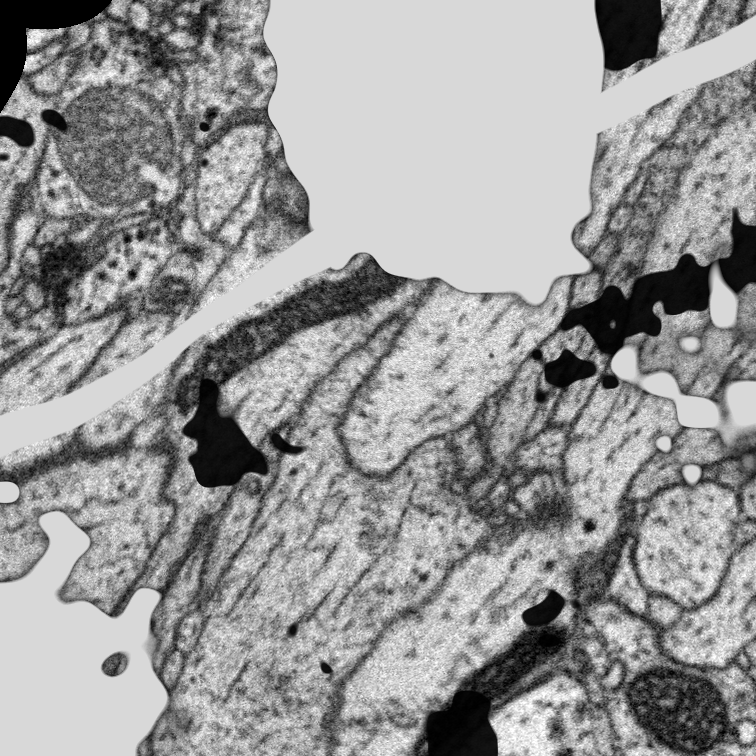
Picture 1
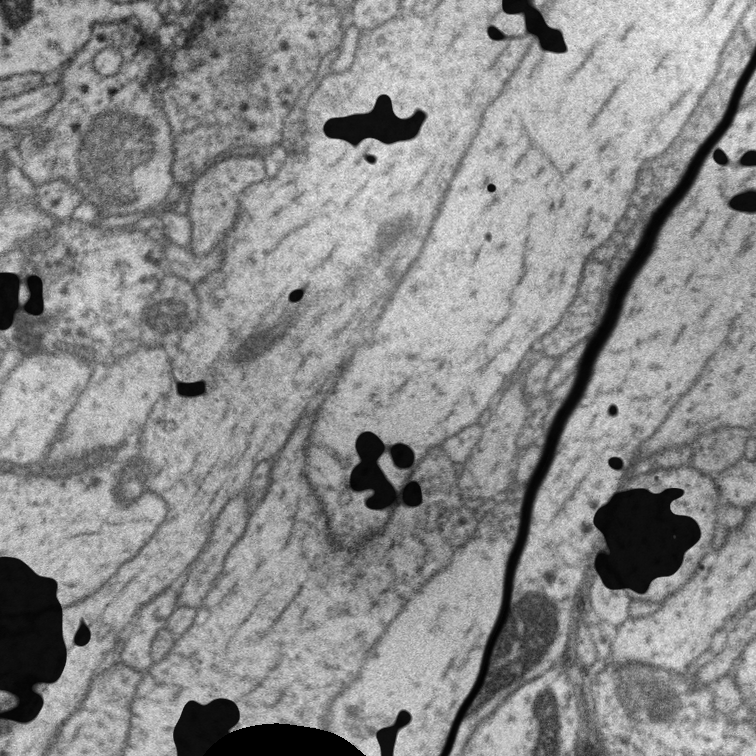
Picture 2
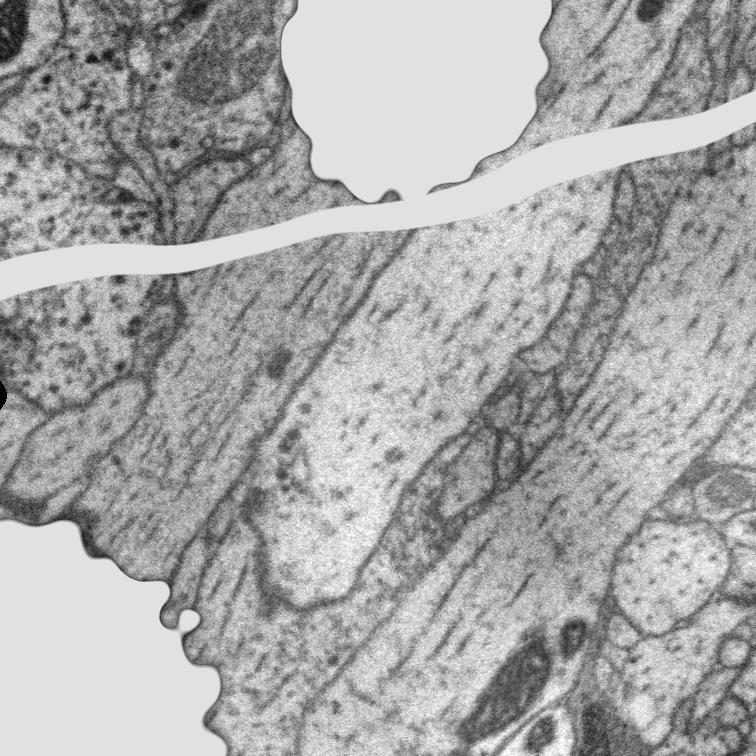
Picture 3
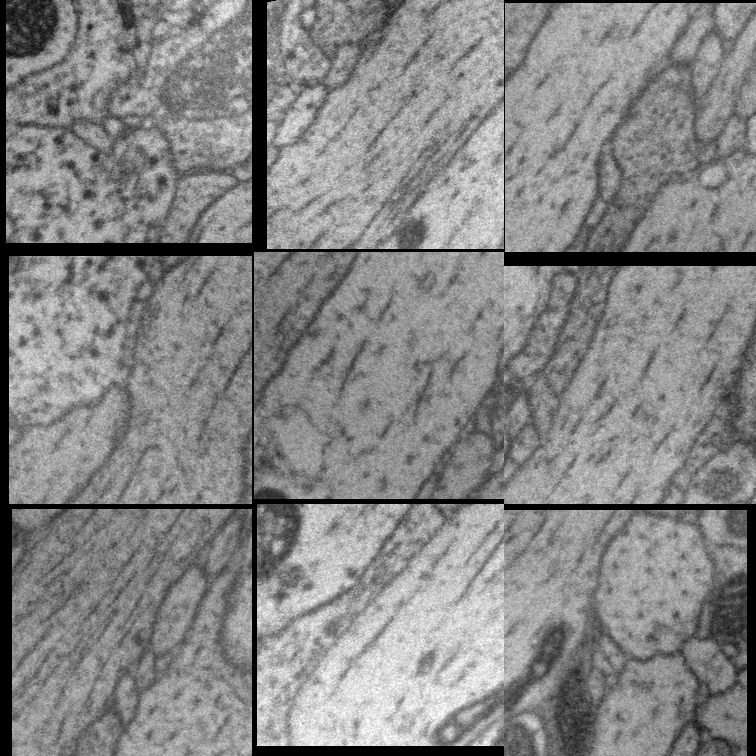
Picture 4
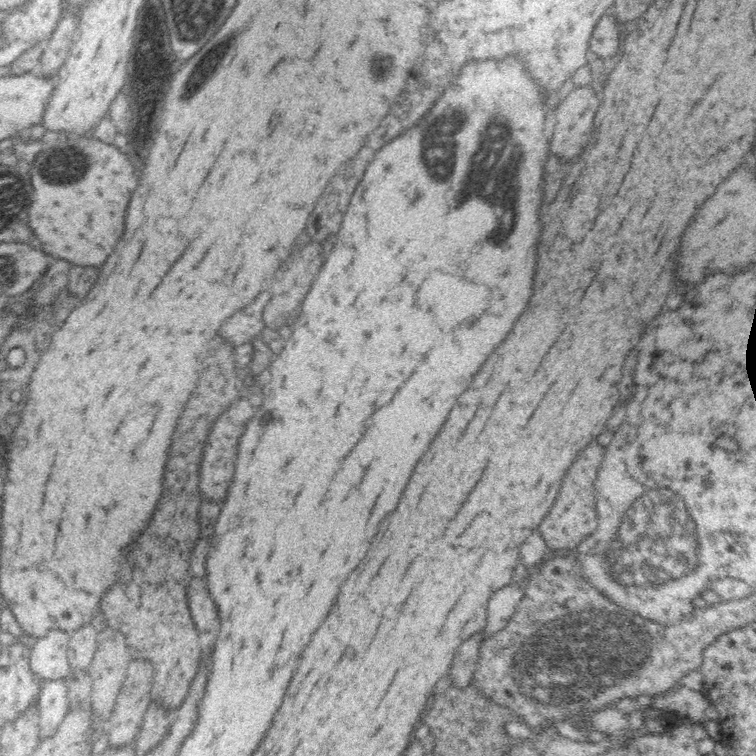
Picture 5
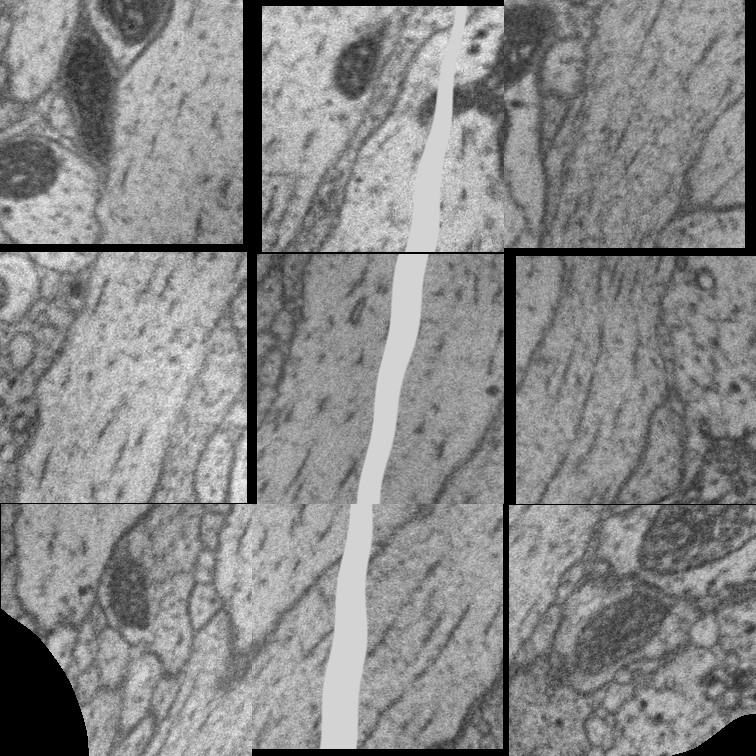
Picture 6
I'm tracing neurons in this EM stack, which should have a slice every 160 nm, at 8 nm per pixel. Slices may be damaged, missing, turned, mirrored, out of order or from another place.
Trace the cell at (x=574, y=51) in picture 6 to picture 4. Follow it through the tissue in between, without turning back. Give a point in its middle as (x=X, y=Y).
(x=176, y=615)

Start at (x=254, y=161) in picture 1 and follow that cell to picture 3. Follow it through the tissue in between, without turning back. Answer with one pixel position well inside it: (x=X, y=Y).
(x=196, y=195)

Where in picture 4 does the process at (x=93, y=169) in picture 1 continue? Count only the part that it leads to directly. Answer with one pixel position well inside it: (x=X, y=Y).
(x=79, y=89)

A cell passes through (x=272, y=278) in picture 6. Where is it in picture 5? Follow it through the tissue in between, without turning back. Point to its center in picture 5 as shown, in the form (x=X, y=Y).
(x=239, y=329)

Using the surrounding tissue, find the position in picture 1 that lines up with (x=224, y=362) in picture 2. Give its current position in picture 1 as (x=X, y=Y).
(x=220, y=357)

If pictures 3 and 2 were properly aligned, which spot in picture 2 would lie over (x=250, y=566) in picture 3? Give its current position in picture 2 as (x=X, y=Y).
(x=258, y=565)

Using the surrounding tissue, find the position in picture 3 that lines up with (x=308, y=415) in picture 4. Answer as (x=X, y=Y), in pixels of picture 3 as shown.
(x=299, y=433)

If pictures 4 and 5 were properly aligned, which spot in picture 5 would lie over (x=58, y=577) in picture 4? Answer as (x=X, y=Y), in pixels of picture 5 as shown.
(x=689, y=158)

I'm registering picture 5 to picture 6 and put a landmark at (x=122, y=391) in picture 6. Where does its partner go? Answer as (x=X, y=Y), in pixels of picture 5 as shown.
(x=130, y=369)

